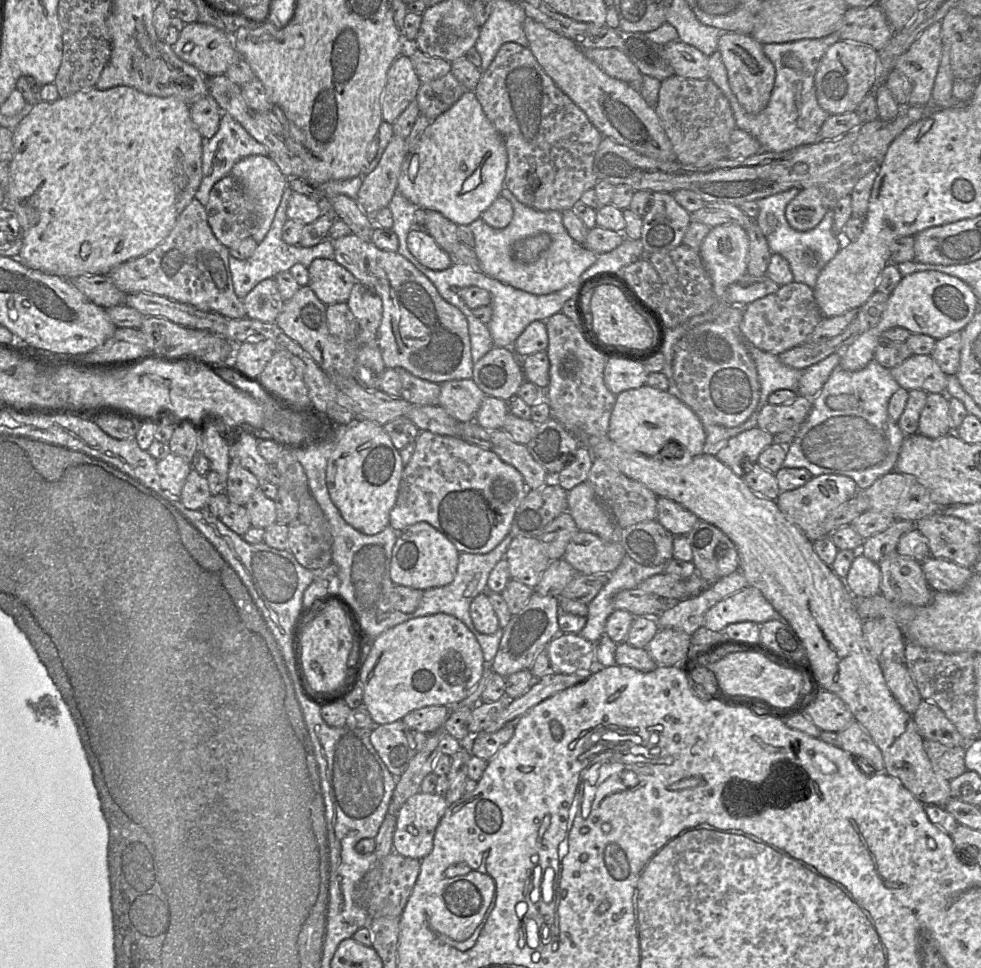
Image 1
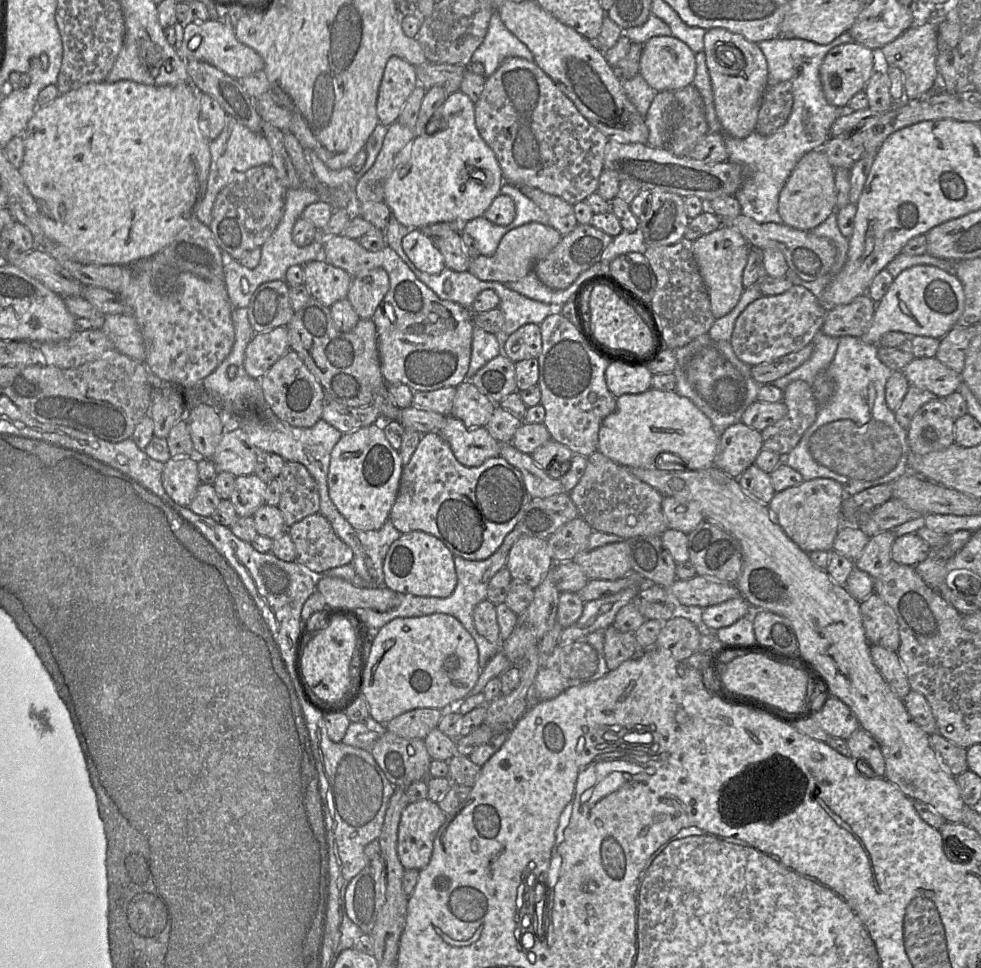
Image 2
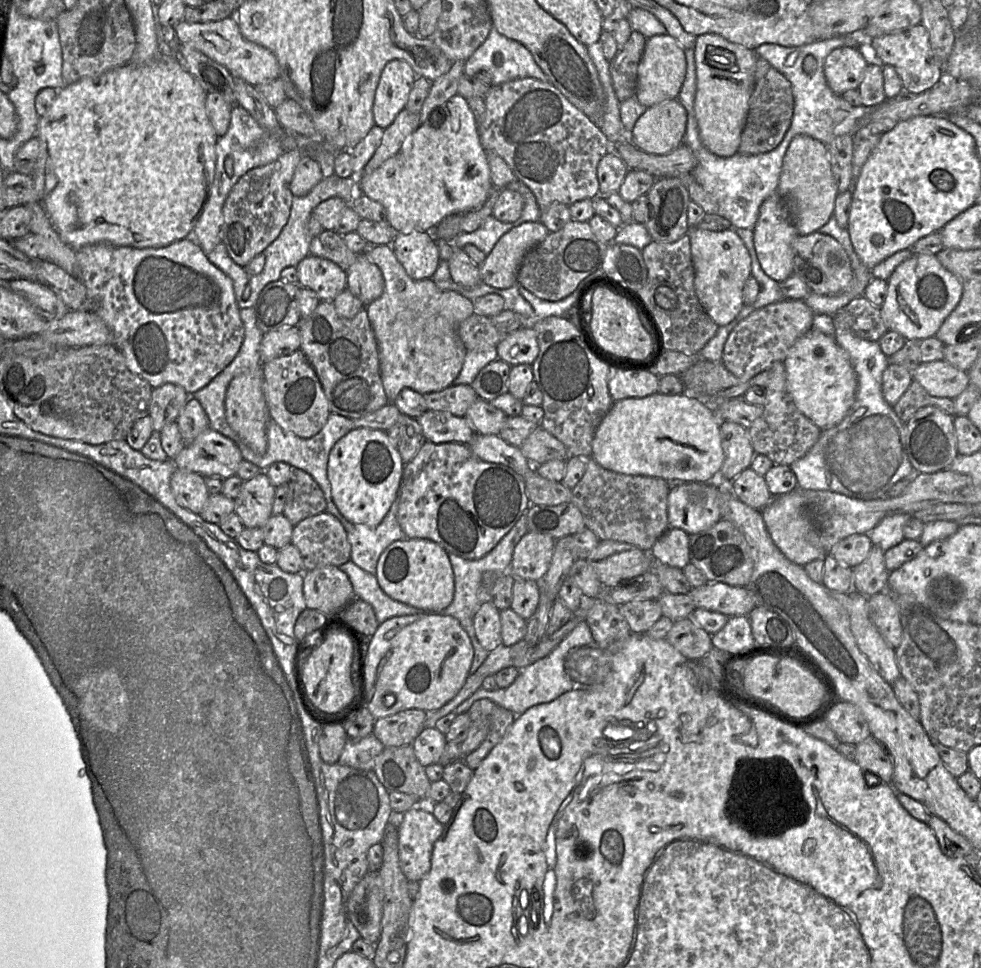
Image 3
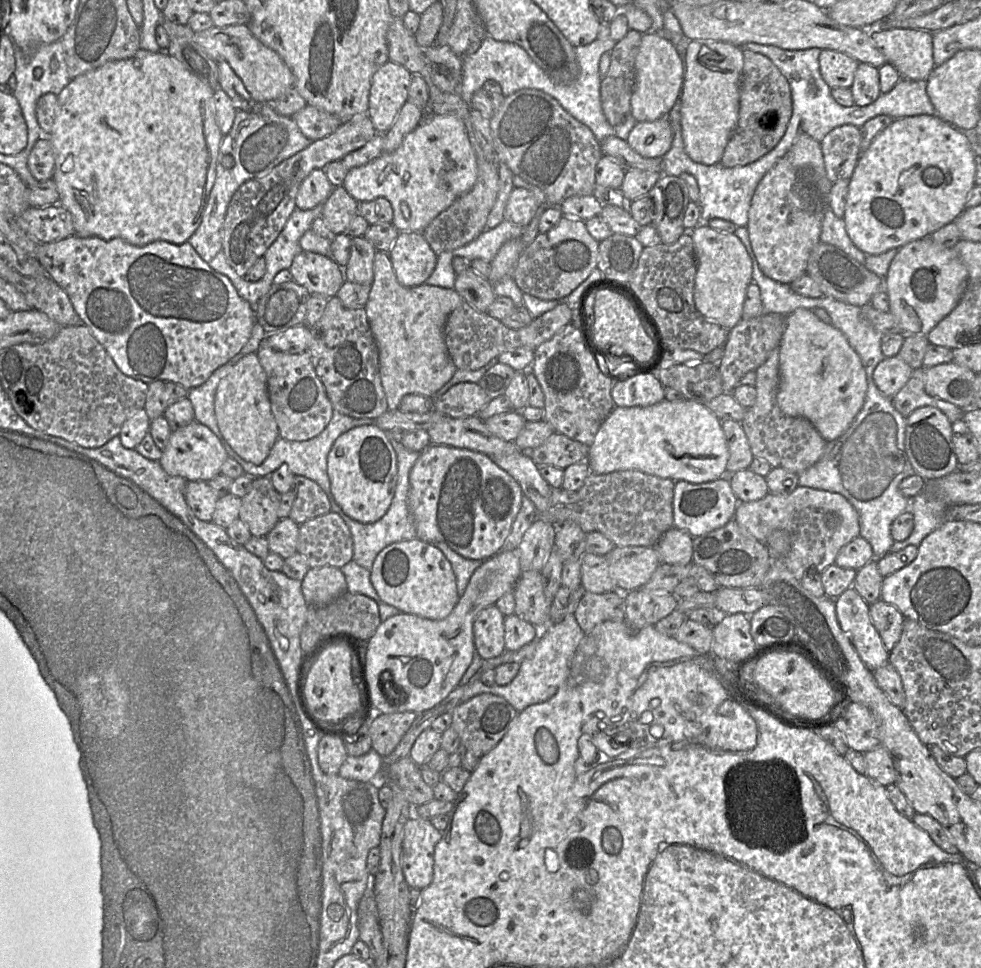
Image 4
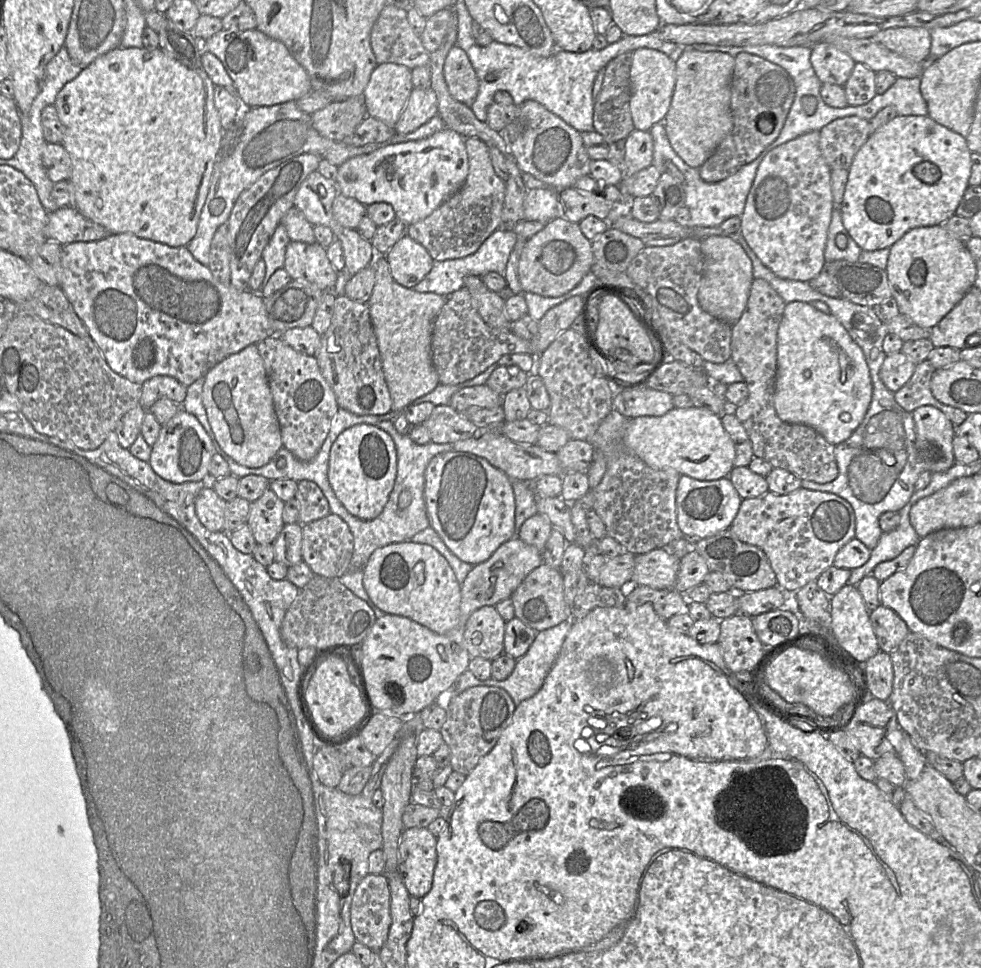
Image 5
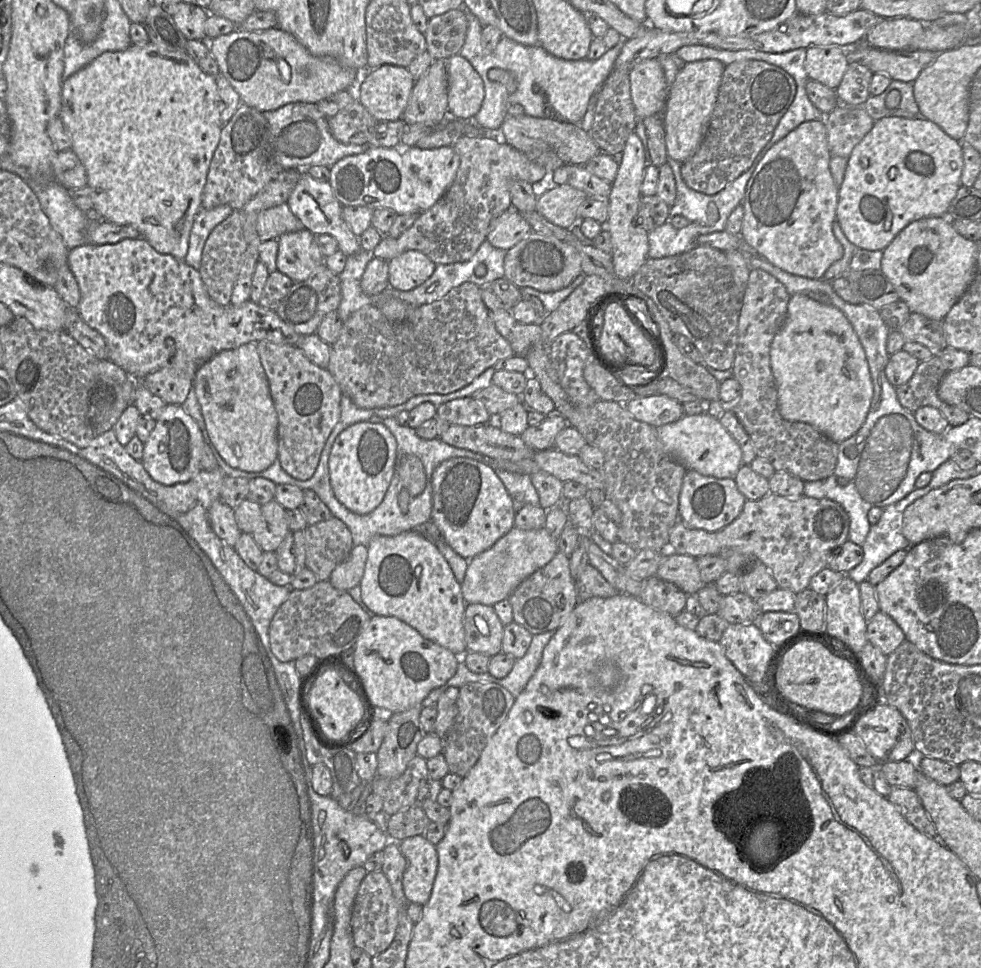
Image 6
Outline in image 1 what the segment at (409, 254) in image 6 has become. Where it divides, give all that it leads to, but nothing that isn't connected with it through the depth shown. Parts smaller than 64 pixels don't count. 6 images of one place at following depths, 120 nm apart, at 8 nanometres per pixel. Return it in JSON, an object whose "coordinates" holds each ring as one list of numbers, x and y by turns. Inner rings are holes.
{"coordinates":[[413,227,410,230,407,246,412,255,429,269,445,270,454,262,453,257,443,250,424,228]]}

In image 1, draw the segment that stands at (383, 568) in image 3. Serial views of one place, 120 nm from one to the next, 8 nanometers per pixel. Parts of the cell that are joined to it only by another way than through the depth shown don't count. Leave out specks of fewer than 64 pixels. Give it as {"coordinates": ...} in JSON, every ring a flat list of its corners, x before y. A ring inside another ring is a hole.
{"coordinates":[[417,522,398,532,392,550,389,577,394,585,427,590,450,584,457,572,459,551,440,531,426,522]]}

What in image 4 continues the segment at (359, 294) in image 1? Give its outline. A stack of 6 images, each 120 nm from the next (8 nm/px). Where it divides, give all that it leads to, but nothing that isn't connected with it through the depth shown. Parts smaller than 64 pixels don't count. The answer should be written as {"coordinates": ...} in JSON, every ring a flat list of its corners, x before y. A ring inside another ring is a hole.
{"coordinates":[[363,236,351,238,351,253,344,276,347,281,372,285,374,280,375,247]]}

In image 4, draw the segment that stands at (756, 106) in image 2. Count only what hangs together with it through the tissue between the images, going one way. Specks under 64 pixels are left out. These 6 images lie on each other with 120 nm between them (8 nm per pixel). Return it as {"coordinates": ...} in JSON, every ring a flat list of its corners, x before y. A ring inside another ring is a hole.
{"coordinates":[[691,40,686,45,683,83,680,92,681,131,684,148,696,163,719,164,739,117,743,50,714,40]]}

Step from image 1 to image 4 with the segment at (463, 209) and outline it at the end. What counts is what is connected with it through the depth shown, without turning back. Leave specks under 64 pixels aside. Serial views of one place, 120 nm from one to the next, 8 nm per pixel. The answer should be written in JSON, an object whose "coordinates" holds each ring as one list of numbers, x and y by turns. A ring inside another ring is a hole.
{"coordinates":[[424,113,424,119,423,121,412,131,410,132,408,135,405,136,405,138,403,139,402,141,402,144,399,146,399,148,397,148,395,151,391,152,391,153,383,153,381,154,379,157,377,157,376,159,370,161,369,163,363,165,363,166,360,166,360,167,355,167,355,168,352,168,350,169,348,172,347,172,347,175,344,179,344,182,343,182,343,186,347,192,359,203,359,202,365,202,365,201,372,201,372,200,375,200,376,198,378,197,383,197,383,198,386,198,392,205,392,209,393,209,393,221,392,223,394,224,394,226,399,230,399,232,423,232,423,230,431,223,431,221,437,216,439,215,442,211,444,211,445,209,447,209,449,206,451,206,453,204,453,202,459,198,460,196,466,194,467,192,469,192,475,182,476,182,476,179,477,179,477,157,476,157,476,154,475,154,475,151,474,149,472,148,471,144,470,144,470,141,469,141,469,138,468,138,468,135,467,135,467,132,466,132,466,129,465,129,465,125,463,124,463,122,457,118,456,116,454,115,435,115,435,114,432,114,431,117,425,119,425,113]]}

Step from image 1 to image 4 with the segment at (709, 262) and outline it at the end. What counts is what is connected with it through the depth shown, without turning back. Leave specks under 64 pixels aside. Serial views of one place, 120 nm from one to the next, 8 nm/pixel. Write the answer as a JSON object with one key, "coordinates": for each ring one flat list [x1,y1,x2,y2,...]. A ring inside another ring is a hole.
{"coordinates":[[700,223,689,233,693,239,697,259,694,284,694,303,709,320,731,330,742,320,743,304,748,285,752,281,752,260,735,233,721,232,707,223]]}

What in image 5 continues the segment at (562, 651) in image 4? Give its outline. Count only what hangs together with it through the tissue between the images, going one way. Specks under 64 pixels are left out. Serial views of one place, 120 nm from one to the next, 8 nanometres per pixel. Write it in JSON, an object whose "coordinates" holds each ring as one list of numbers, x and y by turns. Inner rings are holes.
{"coordinates":[[570,619,558,624,557,626,538,632,528,651,525,653,525,655,516,661,514,670,505,680,496,680,492,678,479,680,473,675,472,672,466,670,457,678,453,687,451,688,450,694,458,694,468,688,475,686,498,687,502,688,510,695,517,707,523,701,536,695,542,688,547,675,549,674,561,651,565,638,572,627,572,623,573,620]]}

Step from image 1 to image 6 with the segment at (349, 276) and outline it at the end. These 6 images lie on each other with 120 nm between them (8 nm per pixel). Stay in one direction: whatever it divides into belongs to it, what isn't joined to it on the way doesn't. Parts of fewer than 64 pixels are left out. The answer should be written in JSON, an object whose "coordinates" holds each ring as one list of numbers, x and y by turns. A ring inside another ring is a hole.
{"coordinates":[[303,228,278,239,277,270,294,283,310,278,325,263,316,235]]}

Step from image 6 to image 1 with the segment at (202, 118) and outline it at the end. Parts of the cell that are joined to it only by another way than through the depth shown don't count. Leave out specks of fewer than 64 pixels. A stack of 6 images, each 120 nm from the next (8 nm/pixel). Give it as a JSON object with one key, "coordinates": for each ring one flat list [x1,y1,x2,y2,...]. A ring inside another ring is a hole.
{"coordinates":[[116,86,107,90,99,90,96,87,93,87,90,89,78,91,66,98,60,97,54,102,46,102,40,100,34,105,29,105,29,107,26,109,26,116,13,130,14,156,12,161,8,164,9,183,6,190,4,190,5,204,3,206,6,206,17,214,23,229,23,245,17,259,31,269,71,280,82,275,108,275,110,271,112,271,118,265,143,256,144,254,156,248,160,243,162,243,173,230,179,215,190,204,192,199,195,198,195,194,198,191,203,177,202,154,203,143,205,139,192,121,190,106,191,105,175,97,158,97,154,95,148,95,129,86]]}

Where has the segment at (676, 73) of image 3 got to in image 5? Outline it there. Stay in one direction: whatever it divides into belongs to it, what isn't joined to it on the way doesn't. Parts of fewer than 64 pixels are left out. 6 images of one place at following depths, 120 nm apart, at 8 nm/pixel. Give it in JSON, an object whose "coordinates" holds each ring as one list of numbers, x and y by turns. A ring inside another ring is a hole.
{"coordinates":[[639,48,633,52,630,68,631,98,630,112,636,130,649,131,655,124,664,121,669,110,675,86,676,62,663,52,651,48]]}

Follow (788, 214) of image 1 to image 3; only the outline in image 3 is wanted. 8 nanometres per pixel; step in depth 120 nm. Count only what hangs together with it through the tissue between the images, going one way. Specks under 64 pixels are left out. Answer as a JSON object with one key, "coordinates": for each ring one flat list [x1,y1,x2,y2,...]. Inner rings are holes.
{"coordinates":[[798,134,791,140,784,155,777,188,800,235,818,231,834,213,838,192,832,174,827,145,809,135]]}

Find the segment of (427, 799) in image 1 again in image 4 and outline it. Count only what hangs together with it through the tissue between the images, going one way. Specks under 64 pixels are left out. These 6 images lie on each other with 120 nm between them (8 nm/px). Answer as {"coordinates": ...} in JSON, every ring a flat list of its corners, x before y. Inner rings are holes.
{"coordinates":[[414,814,404,826,402,871,410,888,423,890,433,880,434,849,442,837,429,819]]}

